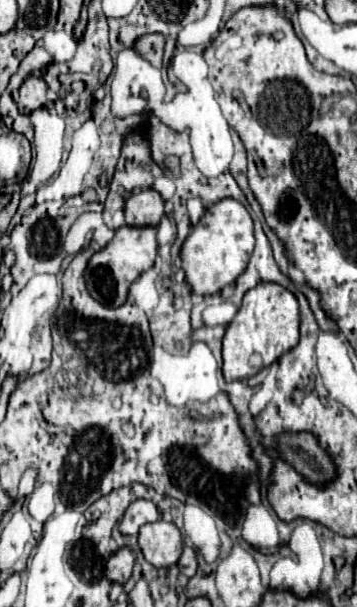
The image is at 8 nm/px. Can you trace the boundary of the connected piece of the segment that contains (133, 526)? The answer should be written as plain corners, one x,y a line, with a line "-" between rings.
137,499
127,507
127,511
119,523
119,531
123,535
137,536
139,527
143,523
151,523
157,519
159,519
159,511
157,511
155,503
147,501
147,499

